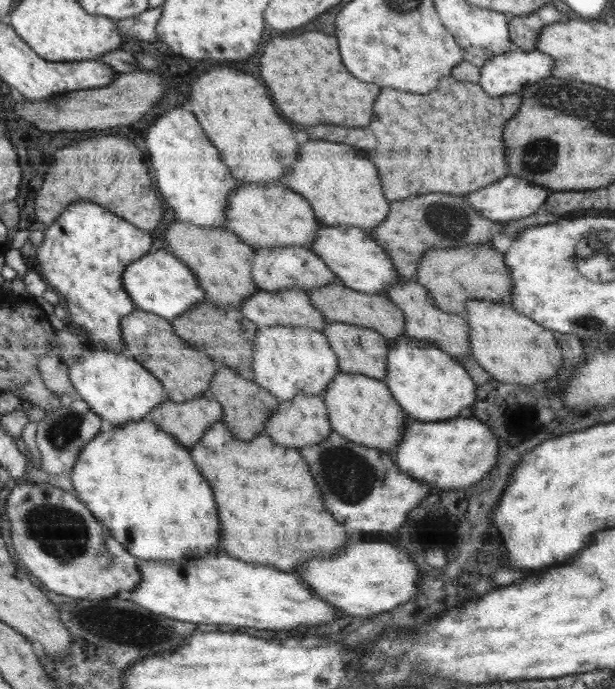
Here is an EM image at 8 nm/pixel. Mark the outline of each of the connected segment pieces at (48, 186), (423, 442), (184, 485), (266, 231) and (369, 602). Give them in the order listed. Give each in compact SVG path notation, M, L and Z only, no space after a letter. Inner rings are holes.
M98 136L86 142L70 144L56 152L42 181L42 187L36 195L35 214L39 222L50 226L68 206L74 205L78 200L90 200L104 206L104 209L114 215L118 214L119 218L130 222L136 228L150 233L162 226L163 213L156 192L150 188L152 182L148 176L148 166L144 164L144 154L138 147L120 136ZM116 196L122 198L122 204L112 204Z
M452 418L446 422L411 419L392 457L397 468L409 477L430 482L438 490L456 490L480 482L494 468L496 454L496 436L476 418Z
M148 418L119 426L105 424L82 449L71 475L78 499L138 560L180 562L185 558L204 558L209 552L220 549L220 524L216 516L213 490L194 464L190 449L167 431L160 430Z
M238 181L226 199L225 228L254 249L300 246L311 249L321 223L305 198L281 183L256 185Z
M388 542L346 544L338 560L311 558L296 573L317 597L329 602L340 614L374 616L411 601L419 593L419 572L412 558Z

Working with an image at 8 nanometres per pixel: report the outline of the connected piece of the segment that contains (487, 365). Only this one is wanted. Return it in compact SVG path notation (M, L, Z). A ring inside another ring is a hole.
M469 300L465 308L466 312L462 316L470 326L469 345L472 356L476 356L474 361L478 362L481 368L492 372L492 378L506 384L522 382L524 386L530 386L558 376L558 372L562 370L562 352L550 330L514 312L506 304Z

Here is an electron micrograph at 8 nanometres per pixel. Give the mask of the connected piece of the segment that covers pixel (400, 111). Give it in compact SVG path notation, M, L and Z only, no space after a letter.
M442 78L438 88L430 94L406 94L384 88L374 104L374 122L360 130L368 136L364 142L350 142L348 138L354 132L328 124L312 126L306 134L308 138L348 144L364 150L362 156L370 158L378 168L382 192L389 203L416 198L428 192L464 196L508 174L502 132L520 105L520 93L490 96L477 82Z

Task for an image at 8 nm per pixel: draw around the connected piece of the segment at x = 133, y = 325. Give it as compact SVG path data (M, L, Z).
M136 308L131 314L122 318L120 328L124 347L130 350L136 362L148 369L161 382L168 399L174 402L186 402L207 394L210 381L217 371L218 365L203 349L188 345L181 336L174 332L170 322L156 314Z

